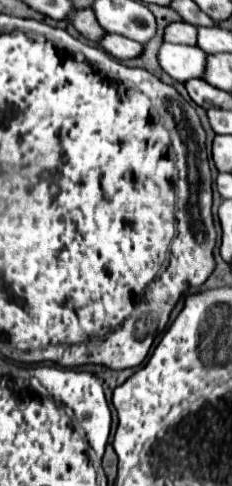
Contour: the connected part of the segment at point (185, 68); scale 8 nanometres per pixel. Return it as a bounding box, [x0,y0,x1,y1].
[158,42,206,82]

